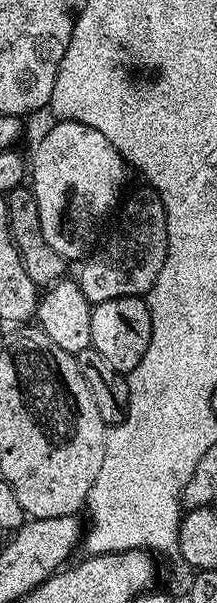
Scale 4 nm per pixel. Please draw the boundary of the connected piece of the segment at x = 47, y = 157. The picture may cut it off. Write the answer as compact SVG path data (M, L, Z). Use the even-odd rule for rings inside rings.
M56 121L54 125L36 144L35 155L29 158L29 185L37 196L41 232L49 248L62 258L79 260L88 253L87 241L99 214L116 205L120 197L119 181L129 174L129 167L97 128L76 122Z

